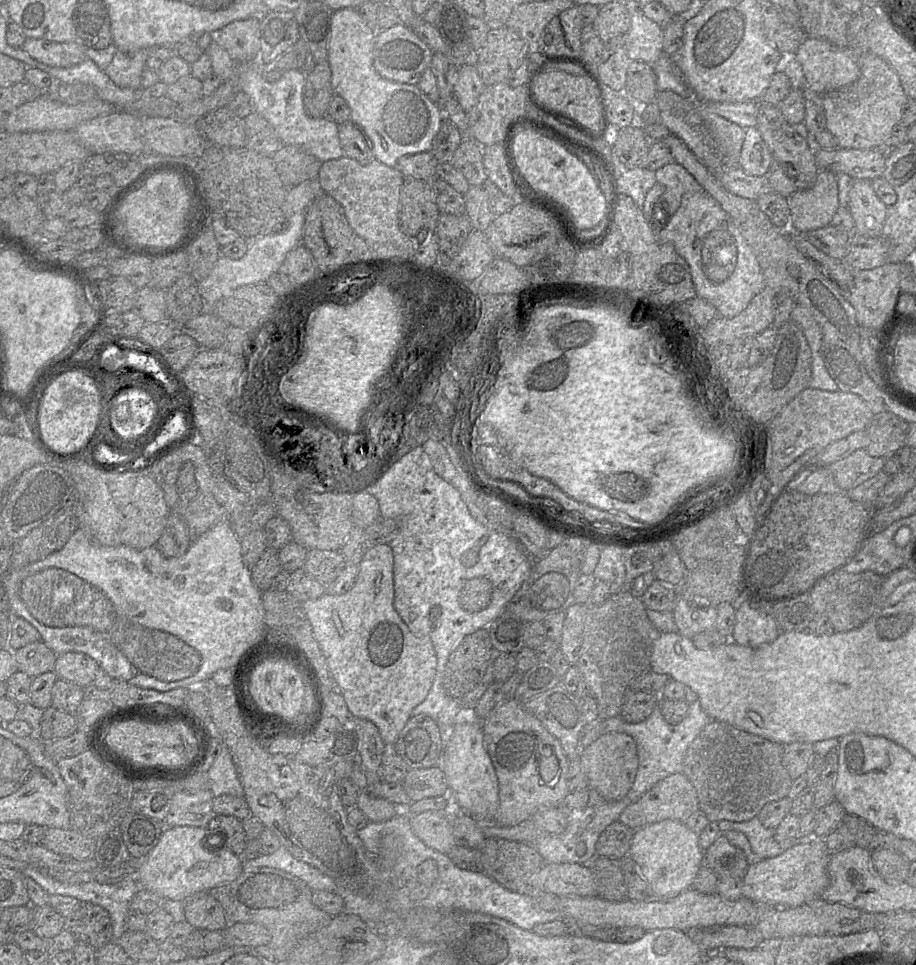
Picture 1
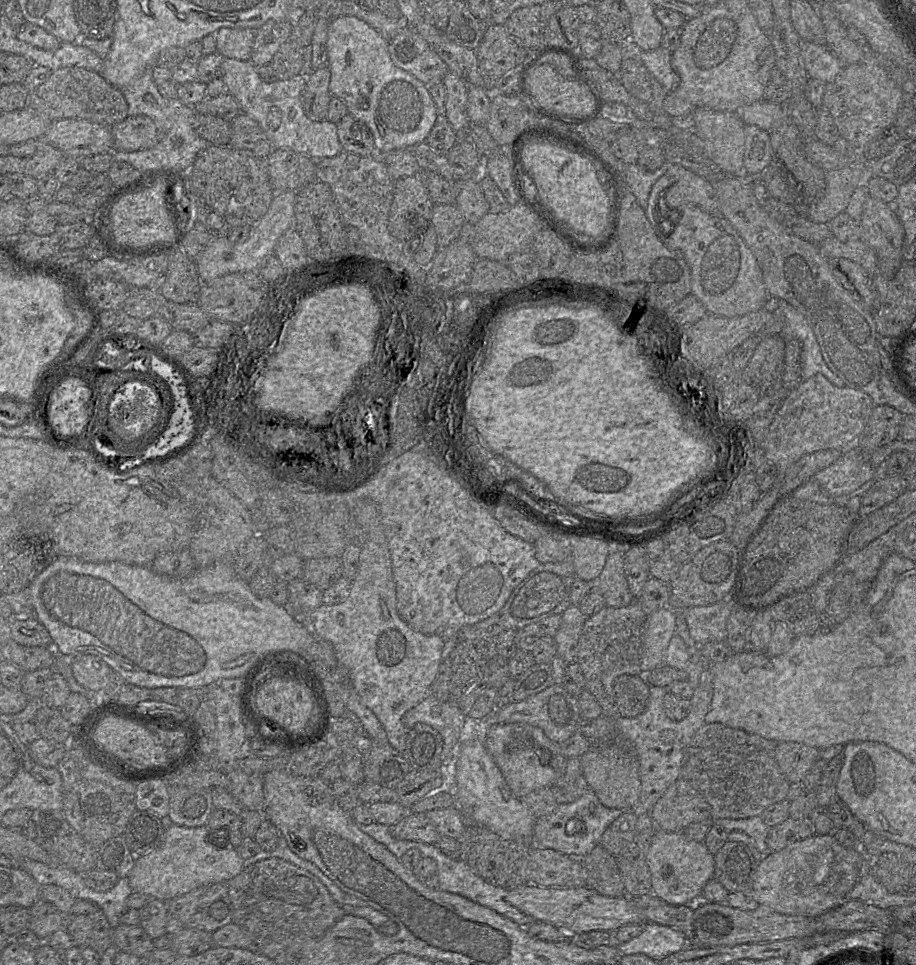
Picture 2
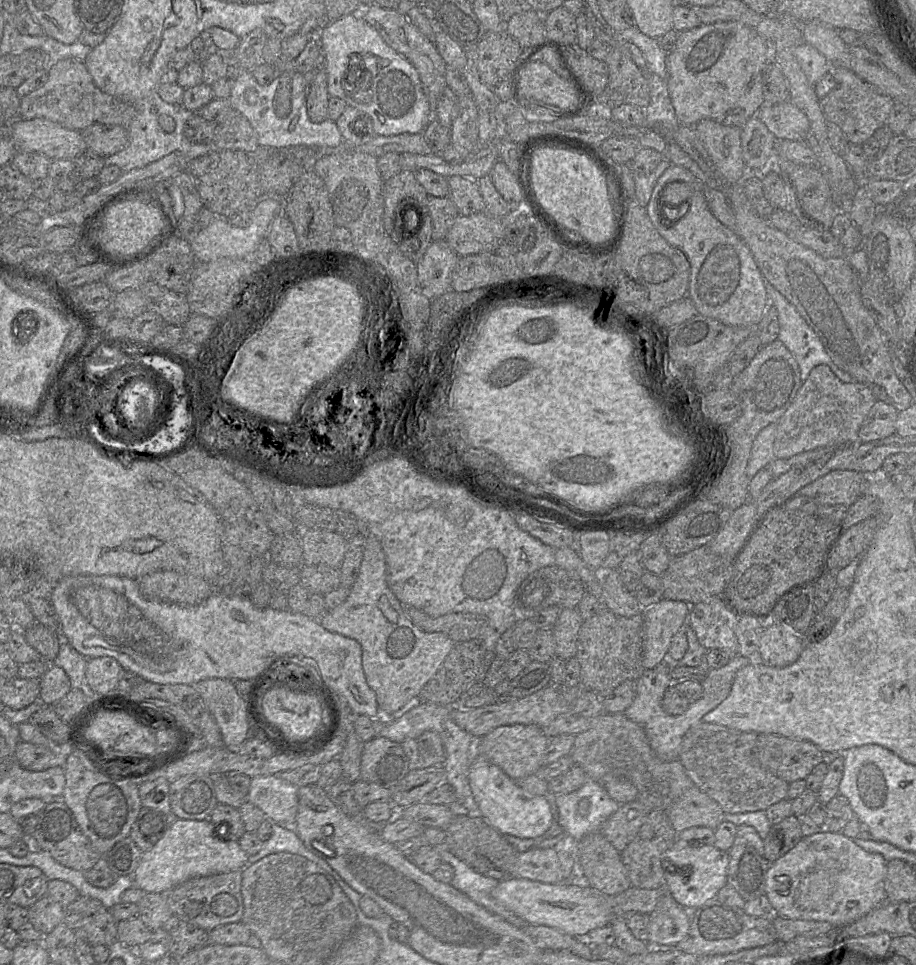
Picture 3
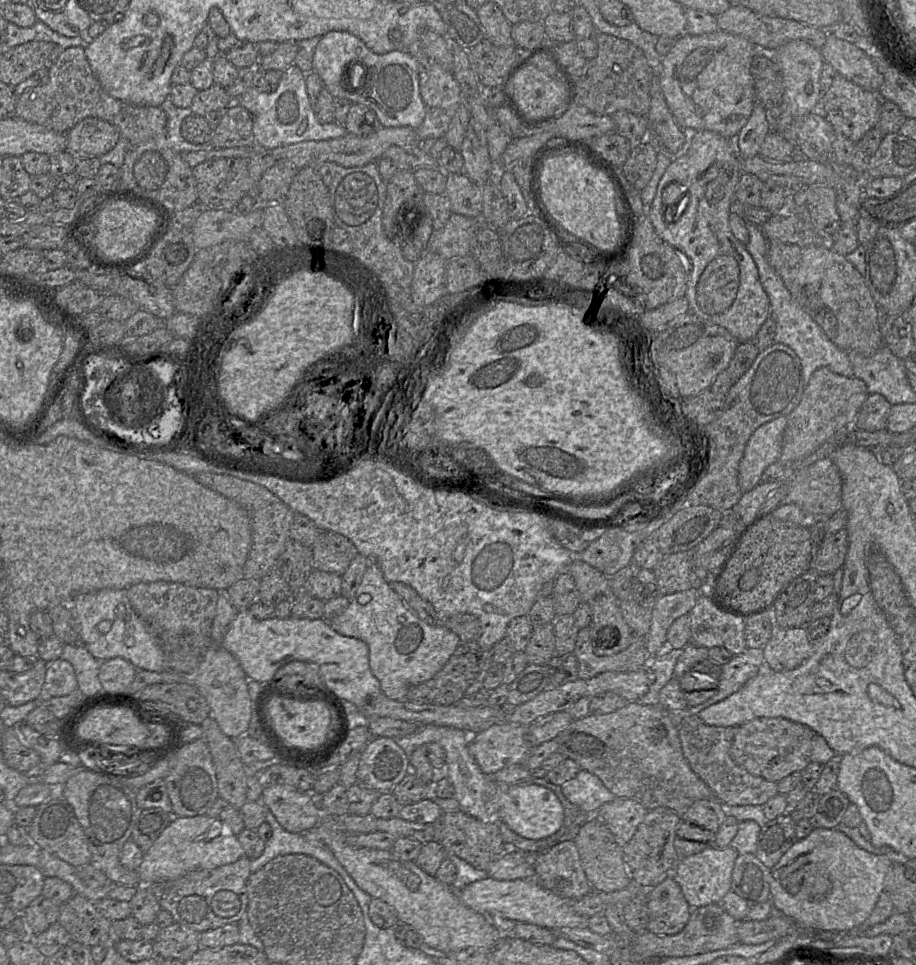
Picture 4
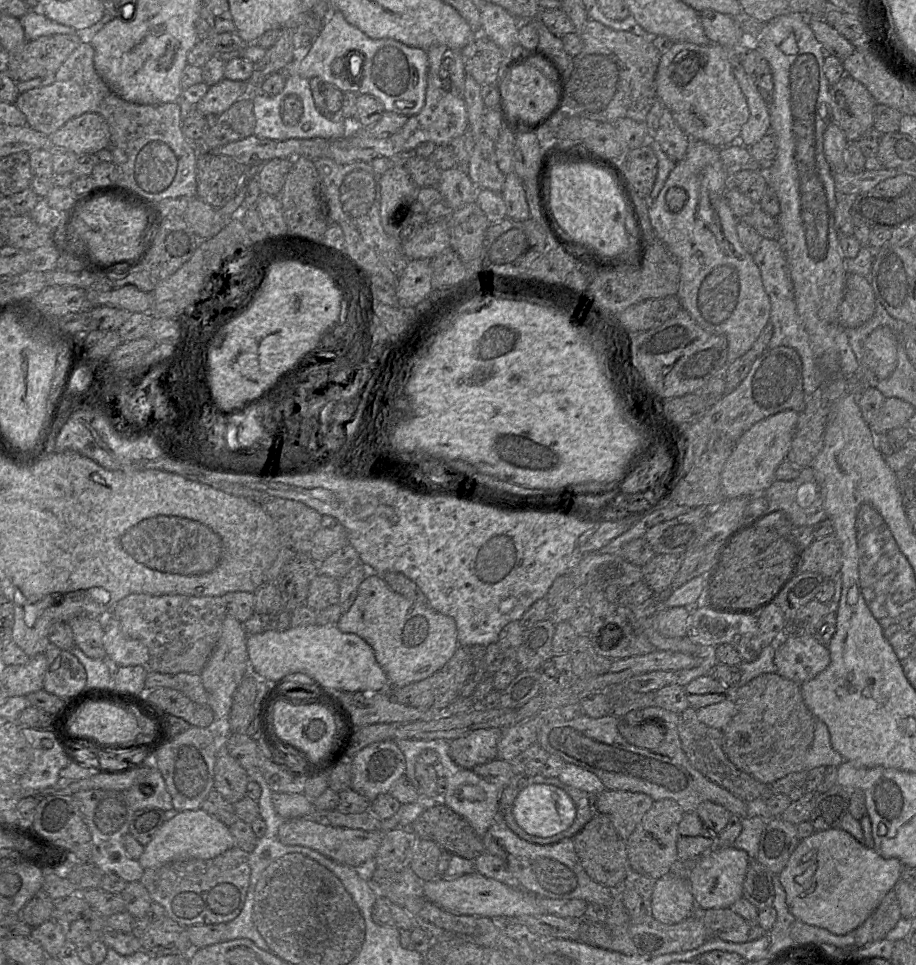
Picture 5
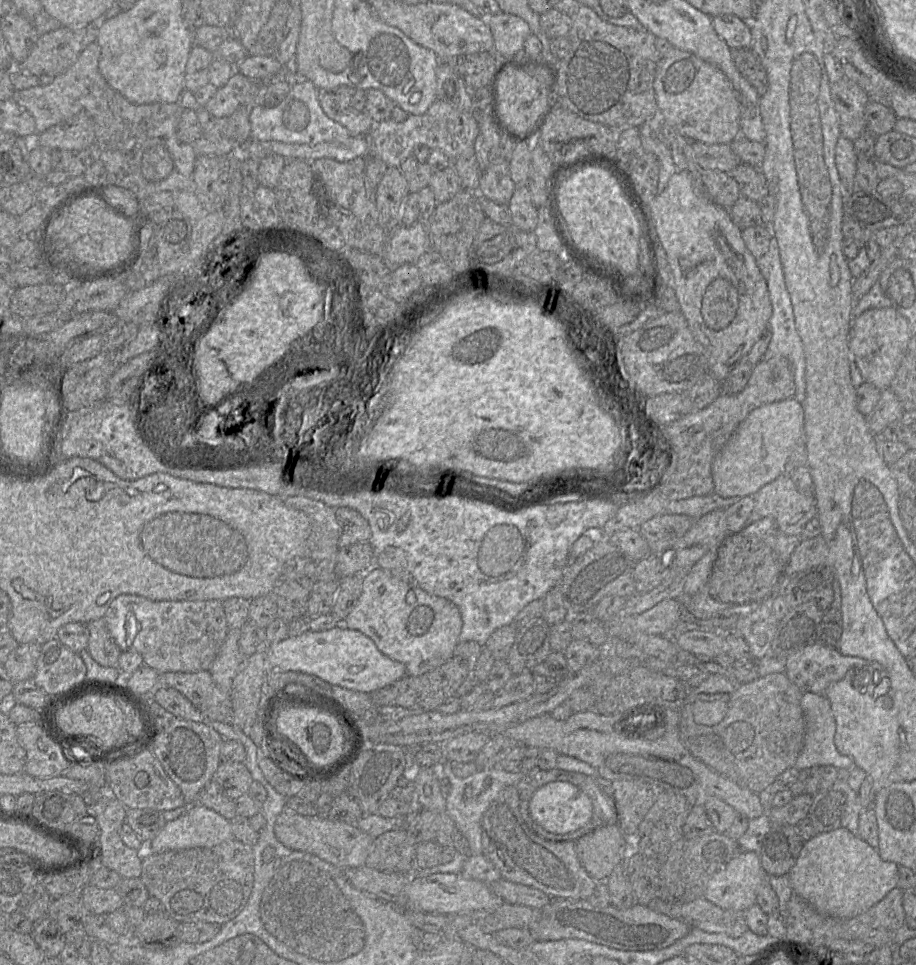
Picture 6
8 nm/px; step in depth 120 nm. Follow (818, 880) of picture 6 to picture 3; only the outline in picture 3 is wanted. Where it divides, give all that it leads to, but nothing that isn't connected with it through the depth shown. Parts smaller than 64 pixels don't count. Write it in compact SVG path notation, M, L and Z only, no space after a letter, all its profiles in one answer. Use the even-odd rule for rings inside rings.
M819 831L802 838L786 854L769 864L764 895L773 908L774 916L794 920L828 922L835 927L844 927L886 902L883 890L886 873L887 861L880 854L863 850L841 832Z

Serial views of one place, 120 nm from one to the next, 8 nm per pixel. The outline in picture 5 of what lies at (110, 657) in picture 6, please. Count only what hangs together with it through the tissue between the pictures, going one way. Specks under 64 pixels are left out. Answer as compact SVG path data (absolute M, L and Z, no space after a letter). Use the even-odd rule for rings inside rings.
M77 616L68 622L75 646L86 656L93 659L105 659L103 647L103 628L97 618Z

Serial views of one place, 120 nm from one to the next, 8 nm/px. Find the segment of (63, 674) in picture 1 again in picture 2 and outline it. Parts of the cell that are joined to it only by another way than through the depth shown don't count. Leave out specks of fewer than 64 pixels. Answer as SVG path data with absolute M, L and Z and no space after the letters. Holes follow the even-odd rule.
M95 655L73 657L71 668L76 681L92 691L104 688L112 672L115 672L104 660Z

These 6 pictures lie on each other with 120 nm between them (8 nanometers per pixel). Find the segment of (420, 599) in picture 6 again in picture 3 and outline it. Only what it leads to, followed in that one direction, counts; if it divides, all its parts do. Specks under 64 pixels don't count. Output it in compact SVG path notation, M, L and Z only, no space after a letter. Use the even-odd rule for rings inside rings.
M367 528L367 536L363 541L349 541L350 543L360 543L363 547L363 559L360 567L359 575L355 581L355 583L349 588L349 595L347 599L338 607L326 610L326 612L319 618L321 625L334 633L340 634L342 636L354 639L359 642L362 648L362 666L363 671L366 677L367 684L369 687L375 692L377 704L381 711L381 713L385 716L392 716L398 715L400 711L405 708L409 707L418 700L419 694L422 689L426 686L426 684L432 679L432 677L436 674L442 663L444 662L445 658L451 651L452 647L454 646L454 641L449 638L446 634L441 632L426 632L421 630L417 626L413 624L413 622L409 619L406 614L406 606L396 597L396 595L390 589L387 580L386 580L386 561L385 561L385 554L382 549L382 546L379 540L368 533Z

